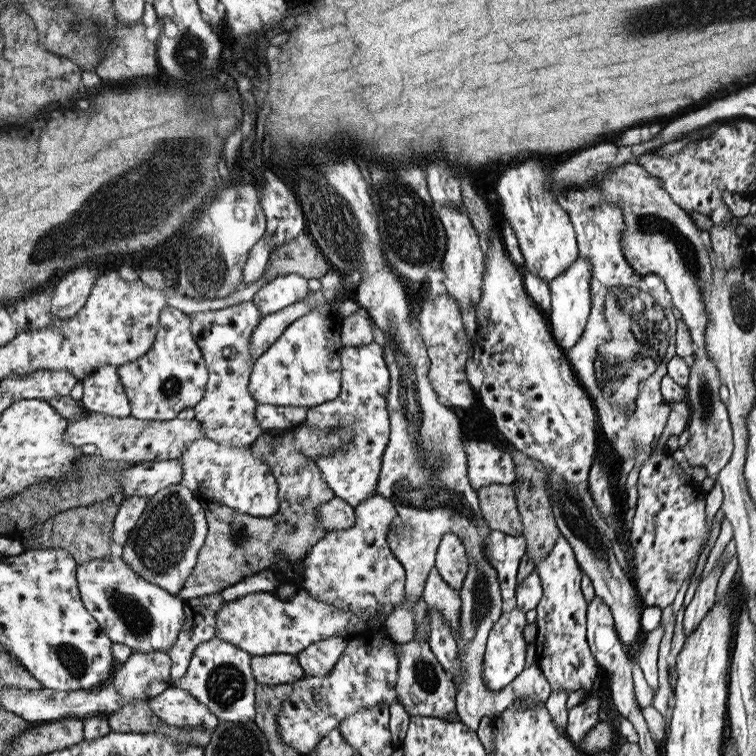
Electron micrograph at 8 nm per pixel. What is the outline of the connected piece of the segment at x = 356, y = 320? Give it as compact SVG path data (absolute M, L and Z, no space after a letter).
M359 306L359 310L351 316L343 316L343 348L345 346L367 346L375 342L375 322L371 314Z

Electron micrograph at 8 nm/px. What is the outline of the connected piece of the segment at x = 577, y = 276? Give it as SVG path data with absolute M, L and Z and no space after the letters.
M577 258L565 274L559 274L559 278L549 282L551 290L551 310L547 314L551 332L555 332L555 340L559 340L559 348L569 352L575 348L575 342L579 342L583 330L589 326L589 314L591 314L591 278L593 278L593 266L585 258Z

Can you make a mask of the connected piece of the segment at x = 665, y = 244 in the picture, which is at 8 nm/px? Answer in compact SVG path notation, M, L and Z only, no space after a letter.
M627 162L623 166L617 166L615 172L609 176L609 180L605 184L601 184L601 194L605 196L605 200L609 204L615 204L623 210L625 214L625 234L623 234L623 258L629 264L629 268L639 274L655 274L663 280L663 284L667 286L669 294L671 294L671 302L675 304L675 308L679 310L679 318L685 322L685 328L691 336L693 342L693 356L689 360L689 384L685 386L687 390L687 398L685 404L691 410L689 416L689 424L687 424L687 432L689 432L689 440L687 444L681 448L681 452L685 454L689 466L699 466L707 472L707 478L715 480L719 478L719 472L729 464L731 454L735 452L735 438L733 438L733 424L731 424L731 416L727 410L727 404L721 402L719 398L719 388L723 386L719 370L711 358L711 354L707 352L707 344L705 344L705 330L707 330L707 322L709 322L709 312L705 310L703 304L703 290L713 290L713 246L711 240L701 240L701 230L691 222L691 216L687 212L683 212L683 208L679 208L671 196L667 196L667 192L663 192L663 186L659 182L659 178L651 176L643 164L637 162Z

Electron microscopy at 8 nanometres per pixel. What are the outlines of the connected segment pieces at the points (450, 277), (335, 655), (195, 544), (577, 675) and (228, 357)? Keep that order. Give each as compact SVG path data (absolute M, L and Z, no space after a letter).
M443 206L437 214L447 232L447 256L443 258L443 272L447 274L447 280L443 280L443 284L447 286L447 292L459 302L459 306L467 306L469 302L477 304L481 300L485 272L485 254L481 250L479 232L475 232L475 228L471 226L471 220L465 216L463 206Z
M327 638L301 650L297 654L297 660L305 676L325 678L325 676L331 676L331 670L335 668L337 660L341 660L341 654L345 648L347 648L347 640Z
M175 484L149 498L149 506L145 506L137 526L129 534L129 540L121 550L117 550L117 556L147 582L153 582L177 596L197 566L199 550L205 546L207 532L207 512L201 494L193 492L185 484Z
M559 538L555 542L555 550L547 554L535 568L543 580L543 602L535 608L537 618L537 638L535 638L535 654L537 654L537 664L541 666L541 672L545 680L551 686L551 692L557 690L567 690L567 694L585 690L593 692L595 690L595 676L599 672L599 666L589 652L587 644L587 600L583 598L583 592L579 588L583 570L579 568L579 562L575 558L573 548L569 542Z
M251 300L215 312L197 312L189 318L191 332L195 332L195 340L199 340L199 350L203 352L209 368L205 396L195 406L195 418L201 422L207 440L233 446L251 446L265 434L265 430L257 424L255 414L259 402L249 394L247 388L253 364L257 360L257 356L251 354L251 336L263 314Z

